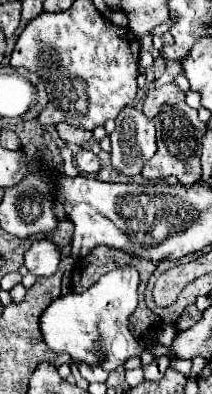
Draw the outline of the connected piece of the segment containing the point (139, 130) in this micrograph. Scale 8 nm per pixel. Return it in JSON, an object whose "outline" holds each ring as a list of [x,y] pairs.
{"outline":[[[124,106],[120,110],[110,140],[110,162],[124,176],[140,174],[144,162],[156,152],[154,124],[136,106]]]}

